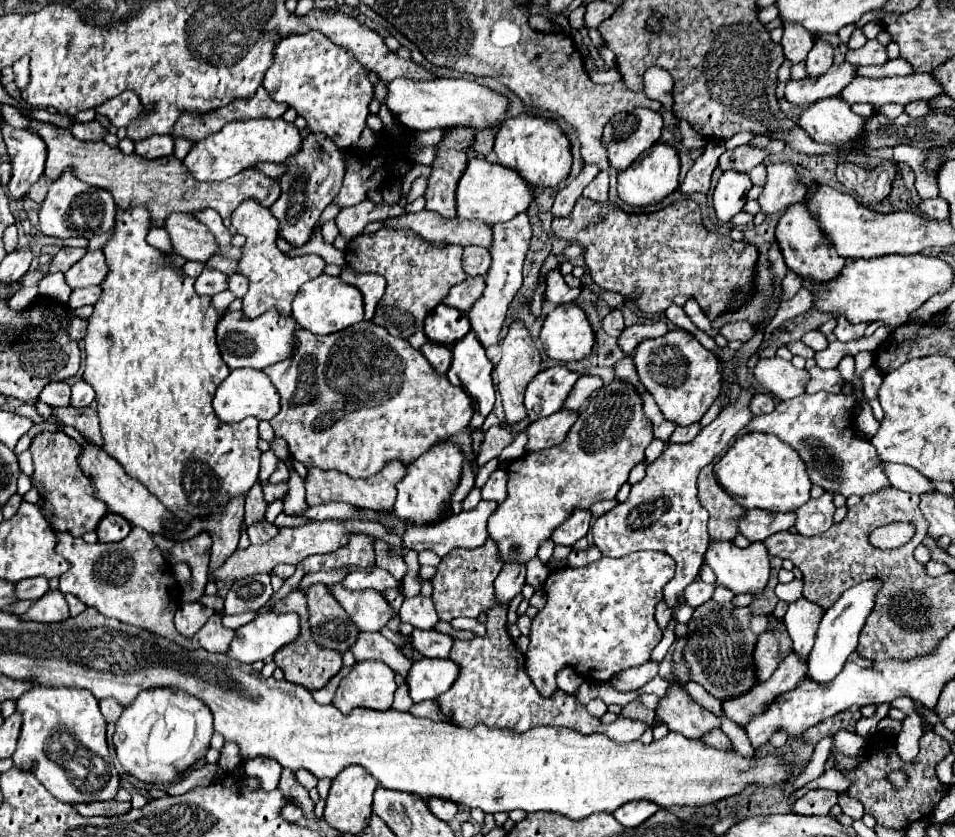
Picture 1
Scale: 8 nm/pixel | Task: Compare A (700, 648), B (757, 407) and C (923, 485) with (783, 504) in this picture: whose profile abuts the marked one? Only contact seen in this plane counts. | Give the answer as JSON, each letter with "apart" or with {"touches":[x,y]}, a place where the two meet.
{"A":"apart","B":"apart","C":"apart"}

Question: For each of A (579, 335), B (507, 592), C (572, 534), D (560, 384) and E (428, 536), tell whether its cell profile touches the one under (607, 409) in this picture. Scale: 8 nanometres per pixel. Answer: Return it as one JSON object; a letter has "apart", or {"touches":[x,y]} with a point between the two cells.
{"A":"apart","B":{"touches":[516,561]},"C":{"touches":[566,519]},"D":"apart","E":{"touches":[488,520]}}

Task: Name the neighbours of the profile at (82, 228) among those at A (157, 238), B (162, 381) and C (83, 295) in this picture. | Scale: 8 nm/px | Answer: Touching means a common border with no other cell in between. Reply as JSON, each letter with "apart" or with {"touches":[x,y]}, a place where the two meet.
{"A":"apart","B":{"touches":[114,220]},"C":"apart"}

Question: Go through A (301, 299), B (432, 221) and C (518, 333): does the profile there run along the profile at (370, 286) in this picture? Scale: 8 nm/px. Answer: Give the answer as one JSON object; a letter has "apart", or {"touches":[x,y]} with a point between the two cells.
{"A":{"touches":[358,289]},"B":"apart","C":"apart"}

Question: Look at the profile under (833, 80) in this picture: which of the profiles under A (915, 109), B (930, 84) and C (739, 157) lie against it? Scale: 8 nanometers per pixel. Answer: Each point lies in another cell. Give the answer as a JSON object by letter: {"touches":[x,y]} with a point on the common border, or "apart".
{"A":"apart","B":{"touches":[846,85]},"C":"apart"}

